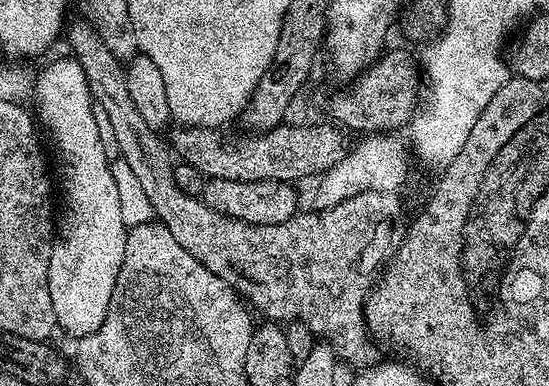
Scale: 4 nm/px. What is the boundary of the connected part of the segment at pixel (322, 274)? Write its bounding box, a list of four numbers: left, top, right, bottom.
[67,17,407,369]

